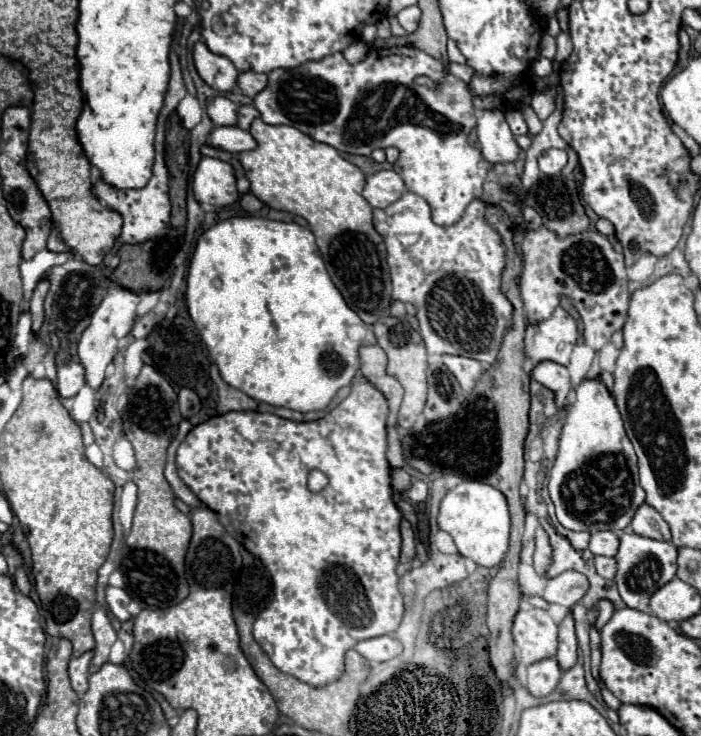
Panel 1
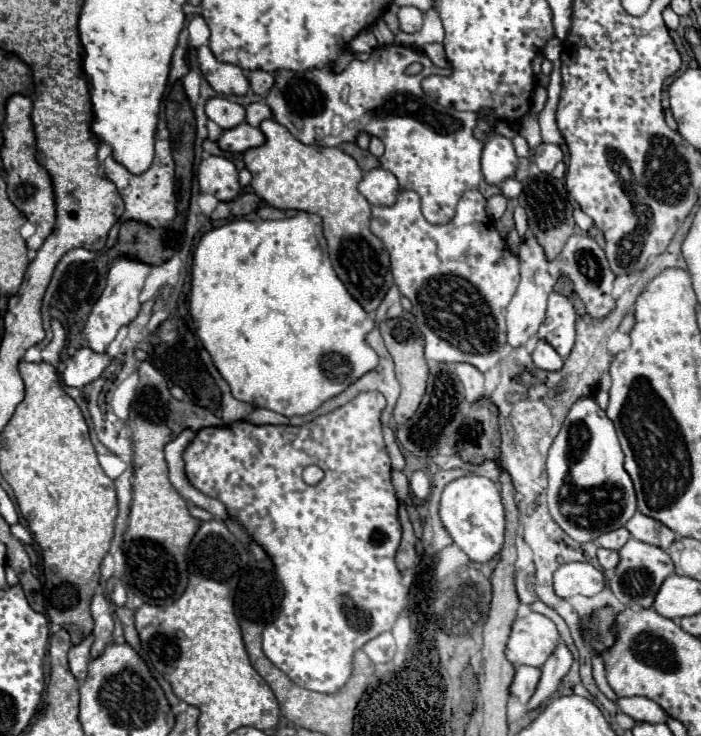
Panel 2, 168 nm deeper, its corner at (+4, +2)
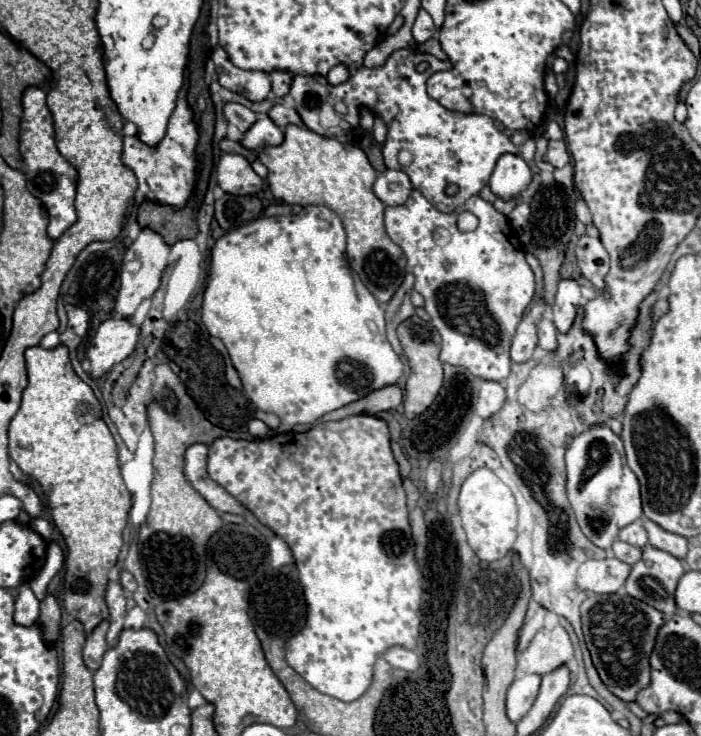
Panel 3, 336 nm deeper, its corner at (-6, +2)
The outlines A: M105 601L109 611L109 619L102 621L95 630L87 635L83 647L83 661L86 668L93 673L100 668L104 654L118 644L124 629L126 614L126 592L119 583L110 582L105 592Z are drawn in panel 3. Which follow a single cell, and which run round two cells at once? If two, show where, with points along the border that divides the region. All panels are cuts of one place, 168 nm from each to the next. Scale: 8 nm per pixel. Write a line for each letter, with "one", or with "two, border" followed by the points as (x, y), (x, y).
A: two, border (108, 620), (105, 641), (109, 647)

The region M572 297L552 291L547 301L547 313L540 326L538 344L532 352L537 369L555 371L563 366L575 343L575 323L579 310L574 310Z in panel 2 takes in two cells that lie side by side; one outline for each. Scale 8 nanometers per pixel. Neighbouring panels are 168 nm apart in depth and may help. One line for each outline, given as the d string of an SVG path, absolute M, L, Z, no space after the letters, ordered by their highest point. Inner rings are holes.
M552 291L547 301L547 313L537 337L549 342L562 359L570 355L575 343L575 323L579 310L574 310L572 297Z
M545 339L538 340L538 344L532 352L532 360L537 369L544 371L555 371L563 366L563 359Z

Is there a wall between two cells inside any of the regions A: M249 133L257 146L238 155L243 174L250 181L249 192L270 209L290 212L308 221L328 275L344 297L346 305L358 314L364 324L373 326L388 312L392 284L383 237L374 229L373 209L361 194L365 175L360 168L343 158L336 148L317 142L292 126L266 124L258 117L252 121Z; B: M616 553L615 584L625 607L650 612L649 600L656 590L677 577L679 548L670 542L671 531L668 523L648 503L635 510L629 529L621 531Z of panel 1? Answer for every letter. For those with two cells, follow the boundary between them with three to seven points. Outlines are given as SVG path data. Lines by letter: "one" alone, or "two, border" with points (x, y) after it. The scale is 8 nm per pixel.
A: one
B: two, border (629, 529), (646, 537), (669, 541)

